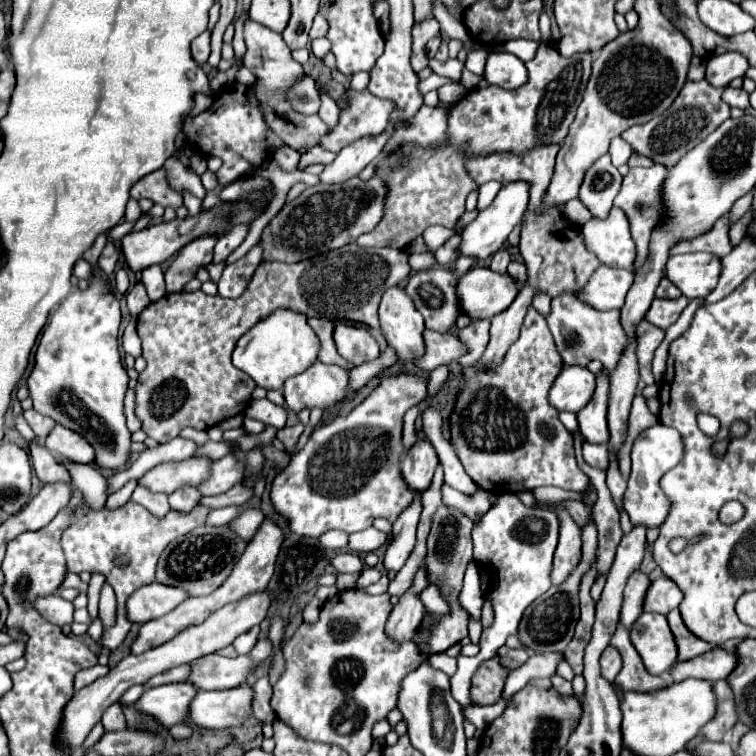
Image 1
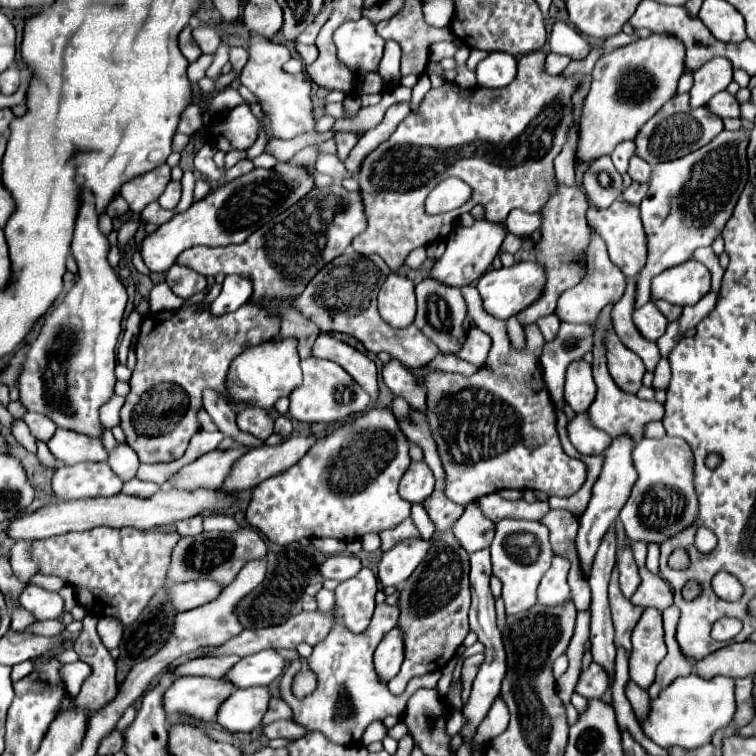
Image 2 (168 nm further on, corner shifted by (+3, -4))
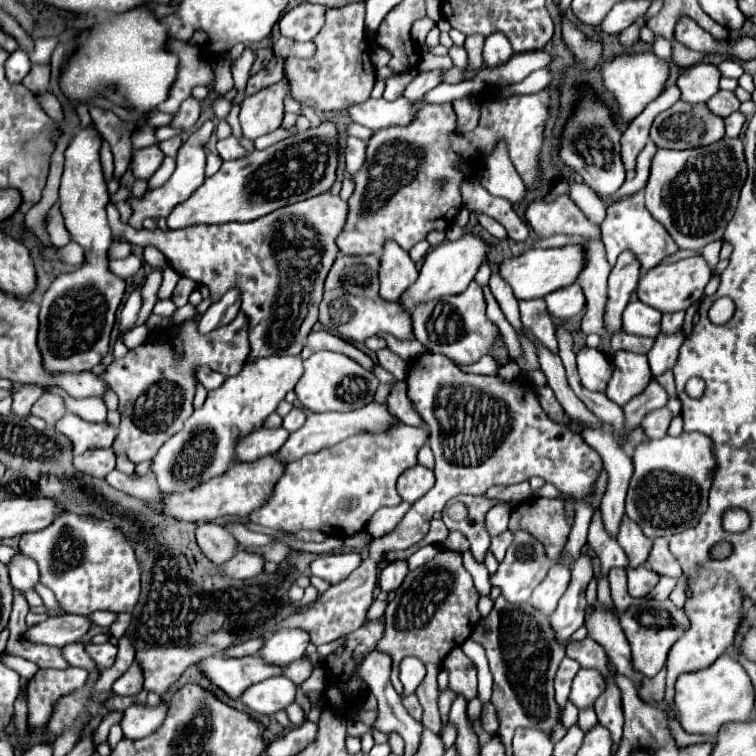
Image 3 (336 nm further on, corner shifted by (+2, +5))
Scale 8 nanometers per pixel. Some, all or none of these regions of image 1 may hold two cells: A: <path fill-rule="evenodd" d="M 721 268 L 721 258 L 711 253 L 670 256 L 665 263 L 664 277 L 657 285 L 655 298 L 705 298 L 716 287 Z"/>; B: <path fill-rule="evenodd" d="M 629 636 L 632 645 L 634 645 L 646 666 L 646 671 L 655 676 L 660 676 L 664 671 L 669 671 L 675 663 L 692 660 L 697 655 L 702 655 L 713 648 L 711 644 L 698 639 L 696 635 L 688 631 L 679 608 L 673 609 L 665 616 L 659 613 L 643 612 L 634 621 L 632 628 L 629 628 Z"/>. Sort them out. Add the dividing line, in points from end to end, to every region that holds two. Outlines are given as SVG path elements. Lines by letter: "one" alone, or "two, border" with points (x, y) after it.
A: two, border (664, 276), (674, 285), (682, 295)
B: two, border (665, 615), (677, 648), (675, 662)

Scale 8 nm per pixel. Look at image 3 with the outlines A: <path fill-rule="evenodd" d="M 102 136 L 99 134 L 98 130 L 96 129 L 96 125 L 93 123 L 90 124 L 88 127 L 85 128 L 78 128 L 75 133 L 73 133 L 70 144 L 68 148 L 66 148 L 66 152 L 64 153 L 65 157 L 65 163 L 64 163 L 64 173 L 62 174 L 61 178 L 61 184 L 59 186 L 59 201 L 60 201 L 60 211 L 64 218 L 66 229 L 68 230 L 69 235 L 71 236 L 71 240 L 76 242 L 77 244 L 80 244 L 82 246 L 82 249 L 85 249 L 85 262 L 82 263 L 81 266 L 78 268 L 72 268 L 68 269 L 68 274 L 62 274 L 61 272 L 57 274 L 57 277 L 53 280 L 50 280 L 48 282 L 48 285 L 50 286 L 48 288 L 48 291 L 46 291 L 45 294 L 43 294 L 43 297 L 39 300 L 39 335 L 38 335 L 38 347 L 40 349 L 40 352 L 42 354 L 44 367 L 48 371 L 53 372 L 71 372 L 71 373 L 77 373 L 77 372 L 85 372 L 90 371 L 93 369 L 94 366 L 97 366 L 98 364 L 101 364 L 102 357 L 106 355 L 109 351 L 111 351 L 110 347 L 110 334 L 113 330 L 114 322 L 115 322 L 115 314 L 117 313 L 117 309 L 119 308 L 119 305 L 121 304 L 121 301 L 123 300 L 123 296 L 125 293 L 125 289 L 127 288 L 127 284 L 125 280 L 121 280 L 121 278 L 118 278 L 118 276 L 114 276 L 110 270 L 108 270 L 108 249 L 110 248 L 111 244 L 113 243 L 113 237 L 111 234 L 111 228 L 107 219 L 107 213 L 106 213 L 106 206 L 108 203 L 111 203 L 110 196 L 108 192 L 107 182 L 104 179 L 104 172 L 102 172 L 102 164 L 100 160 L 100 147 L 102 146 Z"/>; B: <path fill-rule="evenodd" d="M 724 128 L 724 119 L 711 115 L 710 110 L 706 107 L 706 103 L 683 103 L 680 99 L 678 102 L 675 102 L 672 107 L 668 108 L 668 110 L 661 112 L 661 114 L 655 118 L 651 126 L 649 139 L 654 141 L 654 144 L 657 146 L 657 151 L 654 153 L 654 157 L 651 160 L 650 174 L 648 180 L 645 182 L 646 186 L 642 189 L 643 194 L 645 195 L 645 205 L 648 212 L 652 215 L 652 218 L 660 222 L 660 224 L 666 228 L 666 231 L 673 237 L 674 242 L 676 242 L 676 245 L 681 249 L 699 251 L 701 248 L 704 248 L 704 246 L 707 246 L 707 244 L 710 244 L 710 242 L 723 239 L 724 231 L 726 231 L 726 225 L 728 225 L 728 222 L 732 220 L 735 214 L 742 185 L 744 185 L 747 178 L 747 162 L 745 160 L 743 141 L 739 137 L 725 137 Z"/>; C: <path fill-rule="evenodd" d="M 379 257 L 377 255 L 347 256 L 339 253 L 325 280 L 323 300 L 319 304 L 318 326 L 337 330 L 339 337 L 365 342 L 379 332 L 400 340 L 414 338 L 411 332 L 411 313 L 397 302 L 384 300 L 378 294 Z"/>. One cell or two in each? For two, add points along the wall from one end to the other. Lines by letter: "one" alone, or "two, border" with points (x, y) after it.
A: one
B: two, border (725, 137), (700, 147), (657, 149)
C: one

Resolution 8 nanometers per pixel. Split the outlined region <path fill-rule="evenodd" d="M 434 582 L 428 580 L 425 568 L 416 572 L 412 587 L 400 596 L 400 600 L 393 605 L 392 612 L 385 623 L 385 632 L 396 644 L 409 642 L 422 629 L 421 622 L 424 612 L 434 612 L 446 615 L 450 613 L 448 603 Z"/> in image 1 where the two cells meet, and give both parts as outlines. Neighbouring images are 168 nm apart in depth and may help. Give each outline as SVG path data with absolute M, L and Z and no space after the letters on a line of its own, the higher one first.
M425 568L416 572L412 587L407 593L400 596L400 600L393 605L392 612L385 623L385 632L391 641L396 644L409 642L422 629L421 622L424 616L425 608L420 600L420 592L429 586Z
M431 582L428 587L420 592L419 597L423 603L422 605L424 605L425 611L446 615L446 613L450 613L450 607L444 601L444 595L437 588L435 583Z

